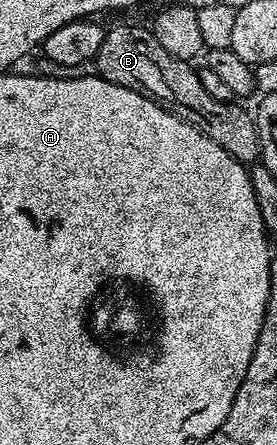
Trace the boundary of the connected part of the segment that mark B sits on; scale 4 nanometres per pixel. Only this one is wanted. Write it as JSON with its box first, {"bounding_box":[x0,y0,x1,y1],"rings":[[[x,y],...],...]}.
{"bounding_box":[95,26,260,165],"rings":[[[109,26],[96,54],[95,67],[95,74],[99,78],[152,99],[160,107],[166,108],[171,115],[186,120],[202,133],[206,133],[210,141],[218,141],[218,145],[222,145],[222,149],[226,149],[226,153],[230,153],[230,157],[234,157],[239,163],[252,165],[259,160],[260,138],[255,118],[249,112],[247,115],[242,108],[235,107],[235,102],[223,103],[210,97],[210,93],[202,89],[199,70],[187,59],[170,57],[170,53],[166,53],[166,49],[158,45],[147,26]]]}

